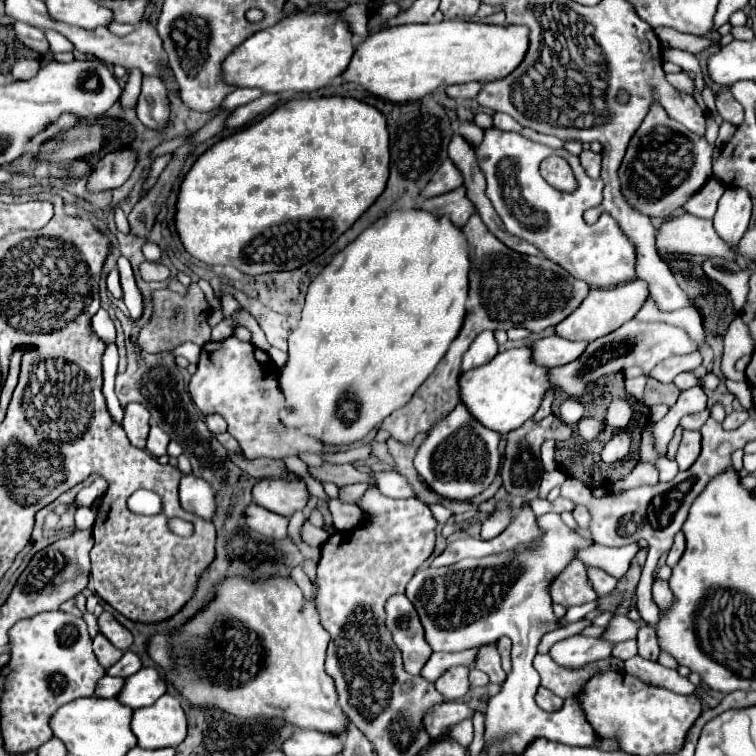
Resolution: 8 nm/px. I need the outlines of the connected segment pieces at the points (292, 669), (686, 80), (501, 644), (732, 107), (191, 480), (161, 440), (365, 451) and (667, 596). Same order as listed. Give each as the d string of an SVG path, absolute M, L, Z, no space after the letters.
M233 577L223 579L223 583L215 589L217 597L177 633L151 637L149 655L161 667L163 677L177 685L193 707L217 707L237 717L253 719L281 717L303 729L343 735L347 715L337 705L337 689L333 679L325 673L325 649L329 635L319 625L315 605L305 603L303 593L293 579L273 577L263 583L255 583Z
M681 71L679 75L673 75L673 73L669 73L667 75L667 81L671 83L671 85L675 85L679 91L685 91L685 93L693 93L693 79L685 73L685 71Z
M501 637L501 639L497 641L497 649L499 649L499 653L501 653L501 661L503 661L505 673L509 673L509 671L511 671L511 639Z
M721 89L715 95L715 105L717 105L717 111L723 117L723 121L727 121L731 125L743 123L743 107L739 101L735 101L735 97L731 95L729 89Z
M183 475L179 483L179 499L181 507L193 515L199 515L211 521L217 515L215 491L211 491L211 483L195 475Z
M153 425L149 431L149 439L147 439L147 451L153 457L161 457L167 453L167 443L169 443L169 435L157 425Z
M363 445L357 449L349 449L347 453L335 453L335 455L325 455L325 461L329 463L355 463L371 457L371 445Z
M655 577L651 593L653 593L653 601L655 601L655 605L659 607L659 611L661 611L661 613L663 613L663 611L667 611L667 607L671 607L671 603L675 601L675 597L671 595L669 583L667 583L667 581L663 581L663 579L657 579L657 577Z

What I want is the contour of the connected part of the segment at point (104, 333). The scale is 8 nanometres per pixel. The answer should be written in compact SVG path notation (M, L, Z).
M99 309L93 317L93 331L105 341L105 343L113 343L115 341L115 325L109 319L109 313L105 309Z

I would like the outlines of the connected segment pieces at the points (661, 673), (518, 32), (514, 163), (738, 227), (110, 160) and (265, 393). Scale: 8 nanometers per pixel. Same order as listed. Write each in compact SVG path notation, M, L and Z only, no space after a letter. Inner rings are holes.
M639 655L625 661L625 671L629 671L631 675L639 677L645 683L665 687L665 689L675 691L675 693L691 695L697 689L687 677L681 677L675 669L661 667L657 661L647 661L647 659L639 657Z
M445 19L441 23L425 23L425 25L399 25L389 29L379 29L371 33L365 41L357 45L357 51L343 73L345 81L355 81L363 85L369 93L389 99L393 103L407 103L421 99L423 95L435 91L441 85L457 85L457 83L489 83L507 77L515 71L515 65L523 61L523 55L529 47L529 27L525 25L487 25L473 23L465 19Z
M495 127L485 131L485 139L479 145L477 155L479 167L487 179L485 195L493 203L497 215L511 235L535 245L547 259L595 289L611 289L637 277L637 251L619 223L609 213L601 213L599 221L593 225L585 223L583 219L587 209L601 205L603 181L591 179L583 171L579 157L567 153L565 149L551 149L541 143L531 143L519 133L501 131ZM549 155L559 155L571 165L577 179L575 191L559 191L541 177L539 165Z
M725 187L723 197L719 199L717 213L713 217L717 233L729 241L737 243L749 227L751 219L751 197L745 189Z
M131 147L111 151L97 163L95 171L91 171L87 187L91 191L121 187L131 177L135 165L137 165L137 151L133 151Z
M229 337L221 343L207 343L201 351L197 373L191 377L189 393L203 415L219 413L227 421L227 431L237 439L241 451L247 459L273 457L283 459L287 455L299 455L301 451L319 453L323 445L303 435L301 431L291 431L279 423L279 413L283 409L283 395L277 385L277 367L269 355L255 349L251 343L243 343L237 337Z

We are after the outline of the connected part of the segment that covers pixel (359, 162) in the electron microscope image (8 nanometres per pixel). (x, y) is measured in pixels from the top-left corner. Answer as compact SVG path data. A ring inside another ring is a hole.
M317 97L317 99L293 99L277 106L273 113L263 117L261 121L253 123L247 129L241 129L221 141L217 141L213 147L209 147L189 169L185 179L181 181L179 197L177 197L177 211L175 211L175 229L179 233L179 239L183 247L199 261L207 265L233 265L245 275L263 275L273 271L293 271L301 265L313 261L317 255L321 255L327 247L331 247L339 235L343 235L357 219L371 207L371 203L383 193L383 187L387 183L389 175L389 133L387 123L381 111L375 107L351 99L351 97Z

